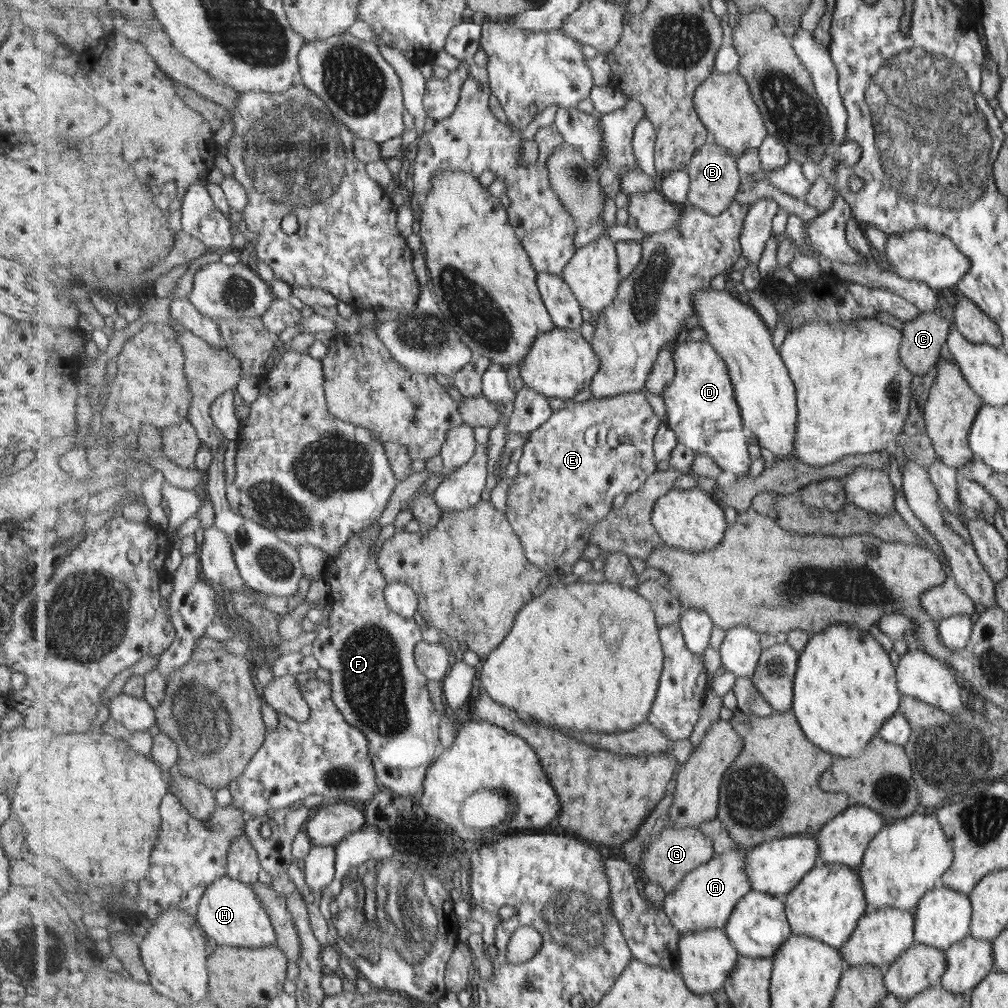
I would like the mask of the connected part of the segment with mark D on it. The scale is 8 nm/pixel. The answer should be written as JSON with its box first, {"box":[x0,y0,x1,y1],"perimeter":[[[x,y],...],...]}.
{"box":[663,341,753,474],"perimeter":[[[681,341],[672,348],[676,374],[665,388],[663,394],[666,406],[666,422],[676,432],[678,442],[693,449],[694,452],[707,452],[713,461],[721,468],[739,470],[739,473],[749,474],[753,466],[751,446],[749,445],[748,431],[744,426],[740,405],[737,403],[735,388],[729,375],[727,363],[723,361],[717,350],[707,341]]]}

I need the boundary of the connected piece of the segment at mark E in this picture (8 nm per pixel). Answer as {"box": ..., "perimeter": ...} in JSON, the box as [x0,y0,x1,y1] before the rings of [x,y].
{"box":[506,391,662,583],"perimeter":[[[631,391],[625,395],[618,395],[609,397],[607,399],[588,399],[585,402],[575,404],[575,402],[566,401],[566,406],[555,411],[551,418],[538,428],[535,432],[527,435],[527,441],[523,446],[523,454],[518,461],[518,475],[511,479],[511,486],[507,490],[507,512],[506,515],[513,525],[517,536],[520,536],[522,545],[525,549],[525,554],[528,559],[541,570],[544,570],[556,583],[561,576],[571,574],[573,566],[577,564],[577,560],[584,558],[585,551],[588,550],[591,542],[592,524],[597,524],[603,520],[607,514],[613,511],[613,500],[619,494],[631,494],[637,492],[645,481],[657,472],[657,460],[655,460],[655,452],[653,452],[653,440],[657,436],[657,430],[661,426],[662,421],[659,422],[659,416],[653,412],[651,404],[647,402],[647,396],[641,391]]]}

